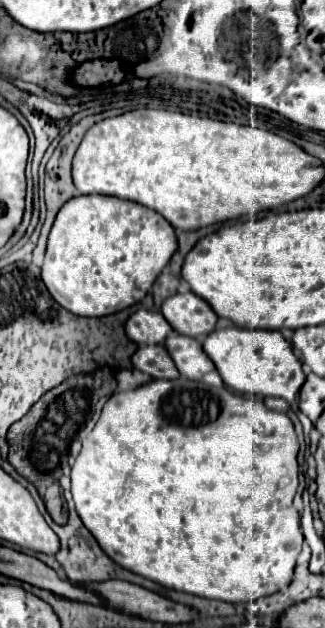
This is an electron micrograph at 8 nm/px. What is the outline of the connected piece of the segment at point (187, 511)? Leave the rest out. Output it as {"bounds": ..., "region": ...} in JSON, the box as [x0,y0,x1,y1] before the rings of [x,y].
{"bounds":[70,377,304,603],"region":[[[178,377],[174,381],[154,379],[132,391],[114,393],[106,401],[96,427],[82,441],[82,449],[80,449],[80,455],[76,457],[76,463],[72,465],[70,479],[72,479],[72,497],[76,503],[76,511],[84,523],[84,527],[96,537],[96,541],[104,549],[104,553],[112,561],[116,561],[120,567],[124,567],[136,575],[142,575],[146,579],[152,579],[168,589],[192,593],[192,595],[206,597],[206,599],[220,599],[220,601],[228,601],[228,603],[246,603],[246,601],[256,601],[260,597],[274,595],[274,593],[286,589],[294,579],[296,559],[298,559],[298,555],[302,551],[302,543],[304,543],[304,535],[300,529],[300,513],[292,505],[292,499],[298,489],[296,455],[300,449],[300,441],[298,441],[292,421],[288,419],[289,415],[283,411],[283,409],[290,411],[292,404],[278,397],[234,395],[234,393],[235,391],[225,384],[224,387],[212,387],[212,385],[206,385],[200,381],[188,381],[186,377]]]}

